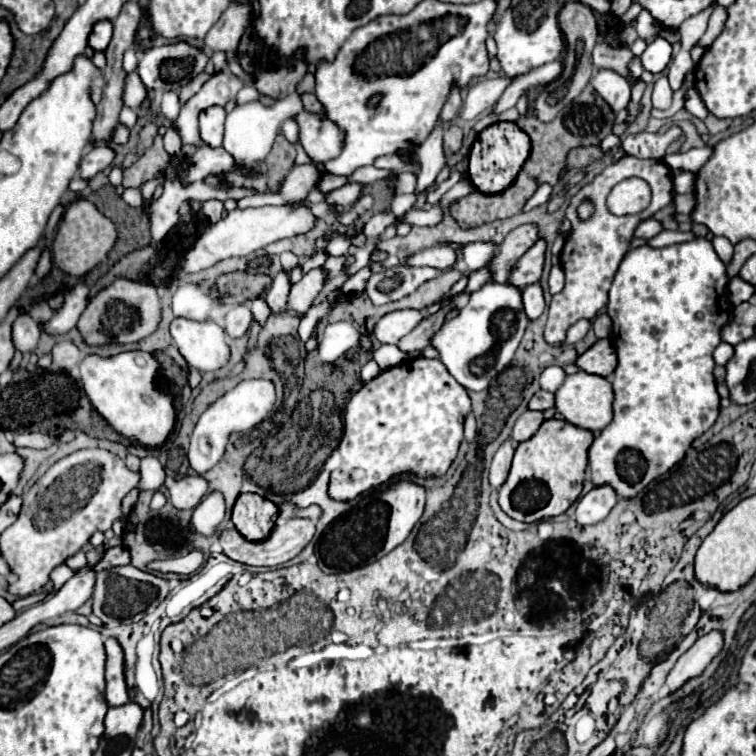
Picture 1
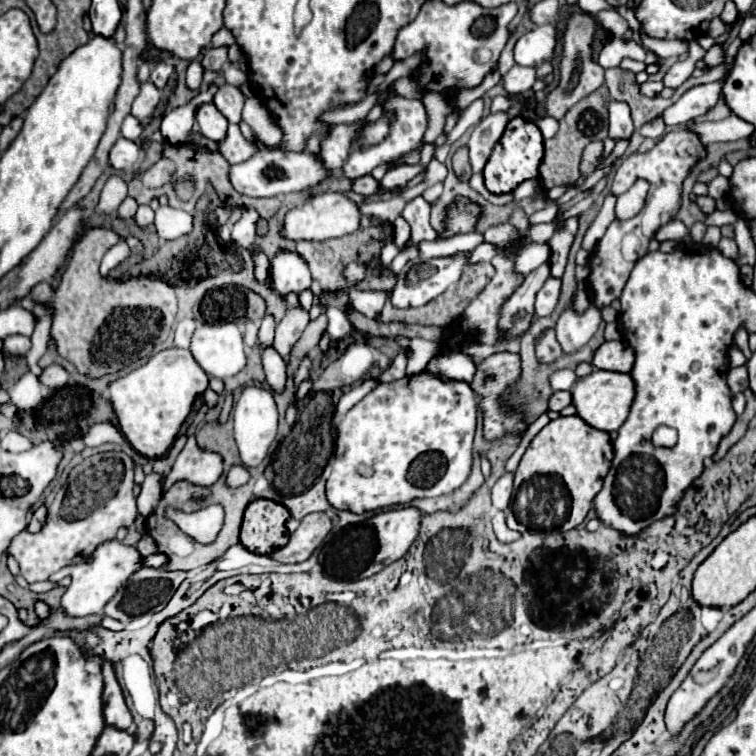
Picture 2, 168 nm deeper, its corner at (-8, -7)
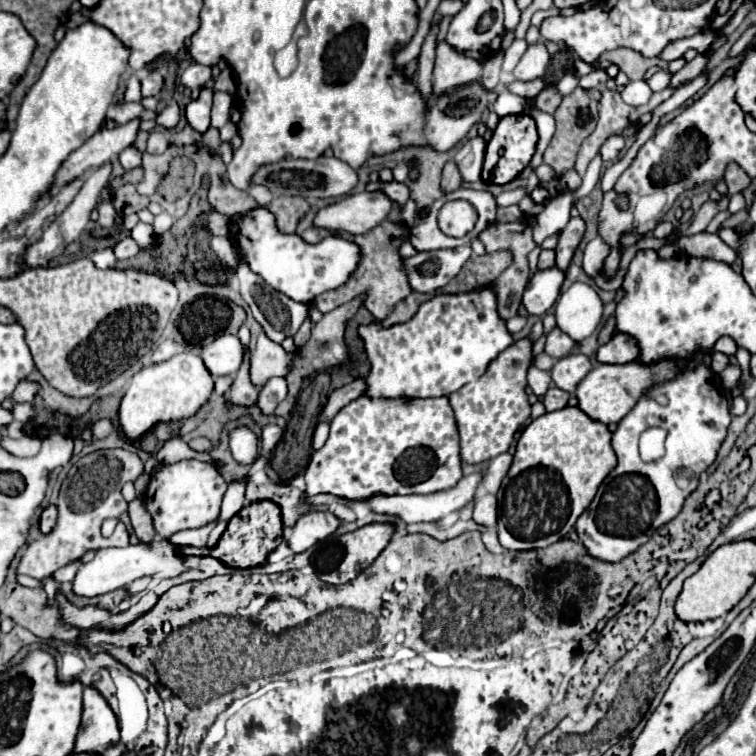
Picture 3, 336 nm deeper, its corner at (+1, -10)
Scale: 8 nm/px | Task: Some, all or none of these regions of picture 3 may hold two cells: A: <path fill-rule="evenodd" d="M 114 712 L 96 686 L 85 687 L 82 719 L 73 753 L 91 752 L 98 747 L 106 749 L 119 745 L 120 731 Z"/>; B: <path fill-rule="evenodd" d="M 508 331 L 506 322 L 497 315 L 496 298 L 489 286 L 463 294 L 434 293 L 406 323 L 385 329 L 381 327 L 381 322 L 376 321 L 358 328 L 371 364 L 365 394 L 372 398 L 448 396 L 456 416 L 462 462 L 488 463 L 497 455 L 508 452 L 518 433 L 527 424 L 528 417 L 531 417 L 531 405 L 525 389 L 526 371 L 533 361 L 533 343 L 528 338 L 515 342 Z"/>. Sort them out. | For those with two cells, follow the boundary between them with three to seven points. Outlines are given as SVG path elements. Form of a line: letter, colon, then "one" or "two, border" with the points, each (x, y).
A: one
B: two, border (514, 341), (506, 349), (502, 350), (479, 376), (466, 382), (448, 396)

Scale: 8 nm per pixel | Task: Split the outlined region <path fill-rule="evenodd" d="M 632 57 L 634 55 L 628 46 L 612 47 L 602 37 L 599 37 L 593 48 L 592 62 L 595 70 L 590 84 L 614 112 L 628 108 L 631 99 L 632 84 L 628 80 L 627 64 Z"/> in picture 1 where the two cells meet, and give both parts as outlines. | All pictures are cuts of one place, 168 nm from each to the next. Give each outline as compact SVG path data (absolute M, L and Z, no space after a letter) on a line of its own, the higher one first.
M599 37L592 52L592 62L595 69L612 69L626 78L628 78L627 64L632 57L634 55L628 46L612 47L602 37Z
M596 68L590 84L598 96L603 97L606 104L614 109L614 112L621 112L621 109L628 108L632 86L628 78L612 71L612 69Z

